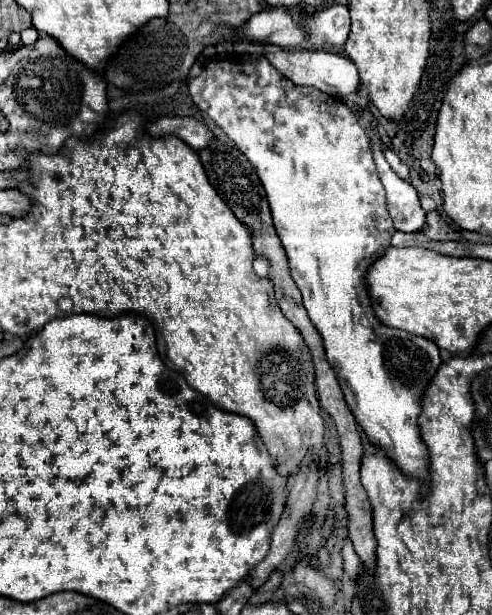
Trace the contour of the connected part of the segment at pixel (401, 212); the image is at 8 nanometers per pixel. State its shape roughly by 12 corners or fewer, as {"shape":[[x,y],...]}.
{"shape":[[371,129],[377,173],[395,229],[421,231],[425,211],[415,187],[389,169]]}

